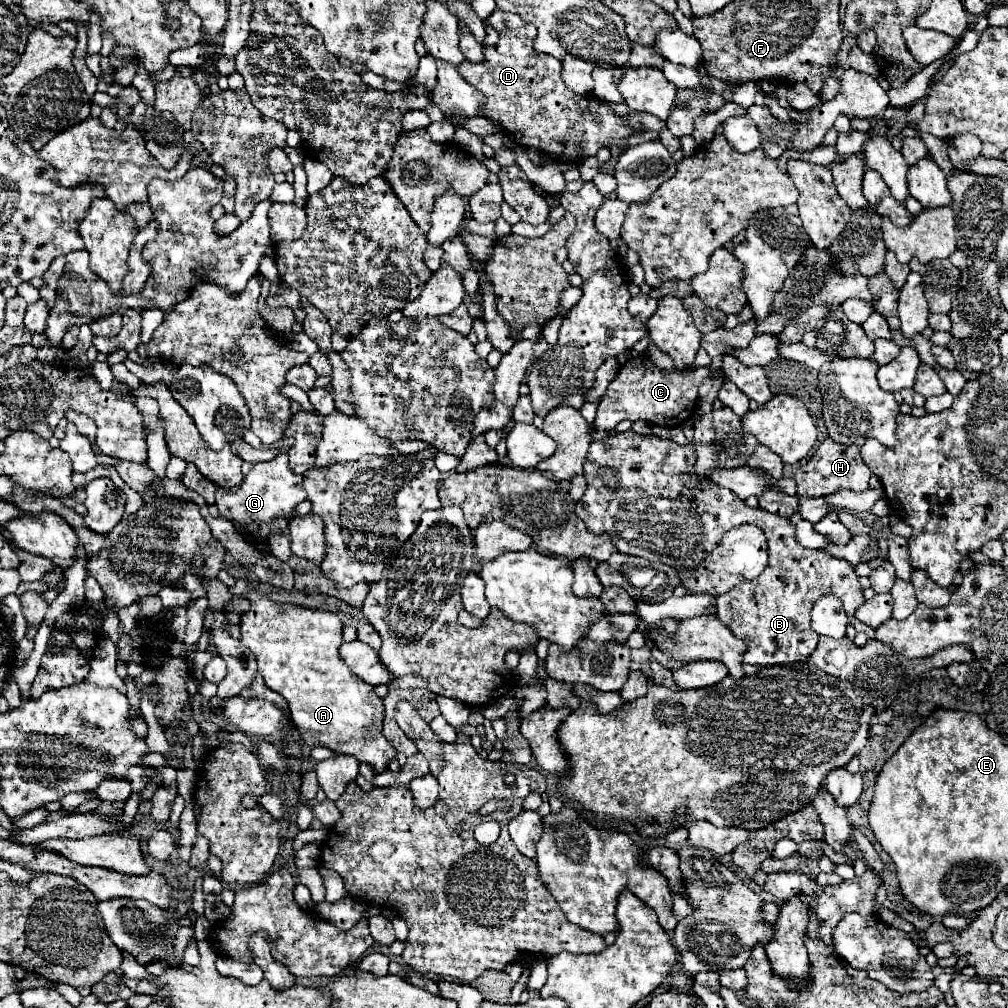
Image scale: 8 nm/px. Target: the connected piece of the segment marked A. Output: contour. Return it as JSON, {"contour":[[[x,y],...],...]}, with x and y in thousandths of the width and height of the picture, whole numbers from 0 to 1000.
{"contour":[[[235,575],[229,583],[229,589],[243,591],[249,597],[249,605],[239,611],[239,637],[251,647],[255,653],[257,669],[263,679],[279,688],[289,704],[291,718],[299,726],[301,734],[307,740],[324,740],[338,748],[348,748],[356,756],[364,756],[372,762],[372,766],[384,764],[384,756],[392,752],[392,742],[380,730],[380,692],[372,688],[370,681],[352,671],[346,661],[340,657],[336,643],[340,639],[340,617],[332,607],[301,603],[295,599],[277,599],[269,593],[257,589],[249,583],[247,575]]]}

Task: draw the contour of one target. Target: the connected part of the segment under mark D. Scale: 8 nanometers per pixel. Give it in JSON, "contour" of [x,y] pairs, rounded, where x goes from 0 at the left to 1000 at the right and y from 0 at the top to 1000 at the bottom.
{"contour":[[[491,10],[481,22],[495,32],[495,42],[479,50],[481,60],[477,63],[463,60],[453,67],[465,83],[481,91],[481,115],[493,123],[497,121],[497,127],[501,127],[513,143],[531,147],[553,161],[576,161],[594,147],[604,145],[608,157],[596,165],[596,171],[608,173],[608,163],[620,149],[612,145],[612,141],[628,133],[628,129],[618,123],[618,117],[590,95],[572,95],[566,91],[557,79],[557,63],[549,56],[529,48],[527,24],[519,22],[517,16]]]}

